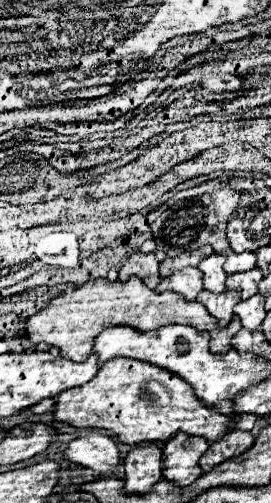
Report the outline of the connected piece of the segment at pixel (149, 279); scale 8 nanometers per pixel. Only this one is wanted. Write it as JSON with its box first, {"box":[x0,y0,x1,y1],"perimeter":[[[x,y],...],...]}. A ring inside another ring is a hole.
{"box":[119,253,161,289],"perimeter":[[[133,253],[121,267],[119,267],[119,279],[127,281],[129,275],[137,275],[149,289],[155,289],[161,281],[159,277],[159,261],[155,253]]]}

